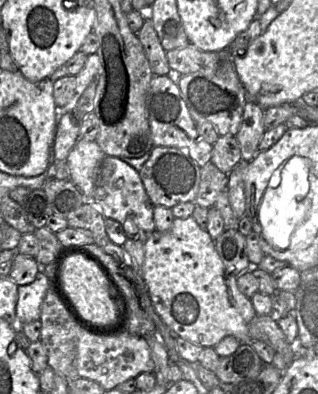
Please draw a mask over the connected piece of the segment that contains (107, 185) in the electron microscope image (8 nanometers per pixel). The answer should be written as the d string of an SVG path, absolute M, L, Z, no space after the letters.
M106 156L103 159L96 179L93 202L105 218L114 219L123 226L128 239L145 242L156 231L153 220L154 205L145 191L139 172L118 157Z

